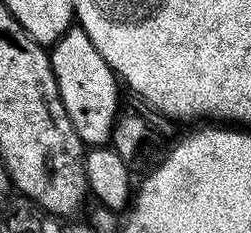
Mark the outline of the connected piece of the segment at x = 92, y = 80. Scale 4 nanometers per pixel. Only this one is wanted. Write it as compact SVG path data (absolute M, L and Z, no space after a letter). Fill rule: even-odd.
M71 27L66 34L64 34L59 41L49 50L50 62L52 63L52 71L56 75L56 83L60 87L60 99L64 103L64 111L68 111L68 119L72 119L72 127L76 127L76 135L80 135L82 144L87 147L102 147L107 144L114 130L114 122L118 120L120 116L120 108L118 109L118 85L120 89L120 81L116 76L113 69L111 69L108 62L106 62L100 55L100 51L96 51L96 47L92 43L92 39L88 39L88 35L81 27Z

